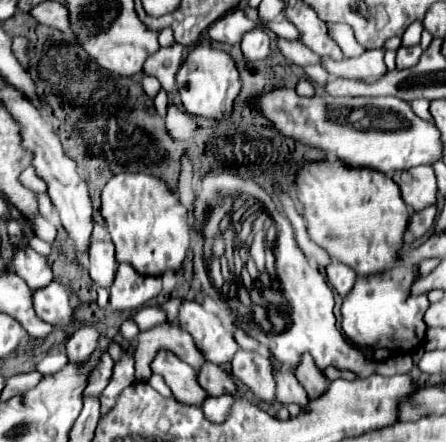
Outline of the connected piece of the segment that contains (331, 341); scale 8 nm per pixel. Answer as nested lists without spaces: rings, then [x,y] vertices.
[[[271,212],[271,218],[275,220],[277,226],[277,240],[275,240],[275,268],[277,268],[277,278],[281,284],[281,292],[285,296],[285,300],[291,306],[291,326],[277,334],[277,336],[263,336],[263,346],[269,348],[269,352],[283,364],[283,366],[291,366],[295,368],[301,362],[301,356],[305,352],[309,352],[313,356],[313,360],[317,362],[317,366],[321,368],[341,368],[341,370],[353,370],[357,376],[371,376],[371,374],[383,374],[383,376],[393,376],[393,374],[405,374],[413,368],[413,360],[411,354],[401,354],[401,358],[395,362],[377,362],[373,358],[369,358],[361,348],[357,348],[355,344],[351,344],[339,330],[337,330],[337,320],[333,314],[333,306],[335,306],[335,298],[333,298],[333,290],[329,288],[329,284],[325,282],[325,276],[317,270],[311,268],[307,258],[303,256],[303,252],[297,248],[295,238],[293,238],[293,228],[291,224],[277,212]]]

